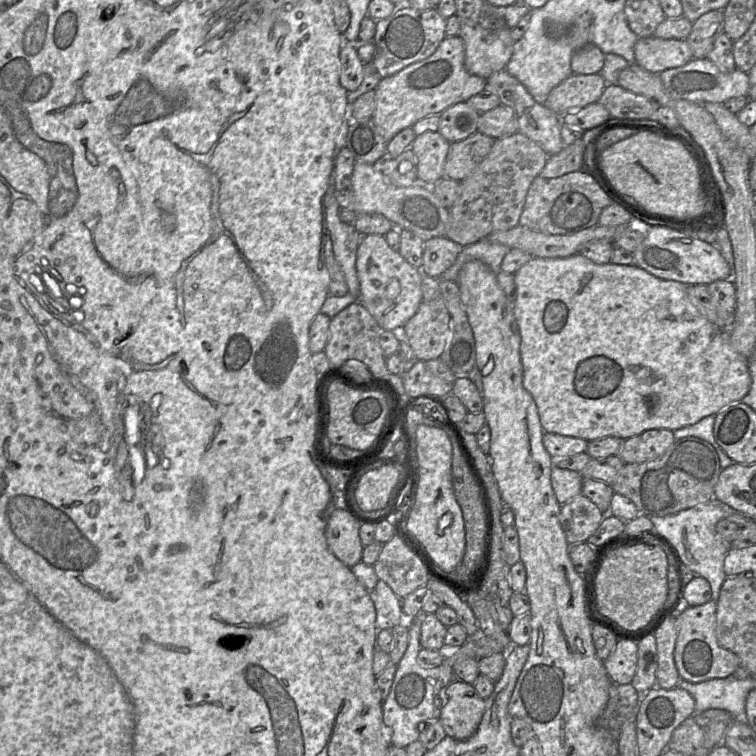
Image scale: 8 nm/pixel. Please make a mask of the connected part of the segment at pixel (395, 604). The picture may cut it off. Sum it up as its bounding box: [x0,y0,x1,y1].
[370,579,406,630]

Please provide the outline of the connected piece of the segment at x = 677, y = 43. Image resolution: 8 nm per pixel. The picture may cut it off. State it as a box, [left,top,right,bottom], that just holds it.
[634,38,693,73]

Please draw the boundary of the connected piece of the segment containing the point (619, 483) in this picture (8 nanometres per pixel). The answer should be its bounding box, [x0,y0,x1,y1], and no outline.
[610,437,722,517]

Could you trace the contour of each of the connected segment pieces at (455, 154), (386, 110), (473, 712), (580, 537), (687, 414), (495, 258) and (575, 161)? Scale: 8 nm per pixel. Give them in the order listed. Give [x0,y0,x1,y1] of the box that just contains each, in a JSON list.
[[444,132,495,181],[371,35,487,143],[439,679,485,741],[560,494,604,545],[513,253,751,441],[439,238,511,281],[539,138,584,178]]

